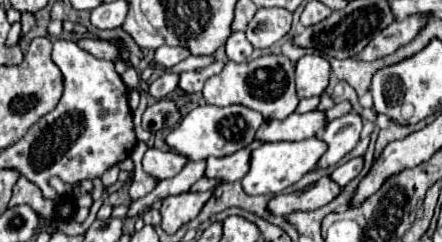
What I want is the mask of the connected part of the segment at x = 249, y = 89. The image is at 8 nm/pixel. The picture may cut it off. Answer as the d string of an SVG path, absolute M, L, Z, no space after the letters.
M264 55L246 63L228 61L218 75L206 81L204 99L220 107L240 103L260 111L264 119L286 119L298 107L298 95L294 89L294 63L284 55Z

